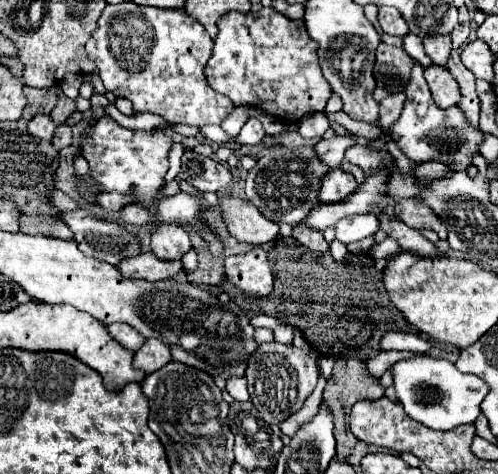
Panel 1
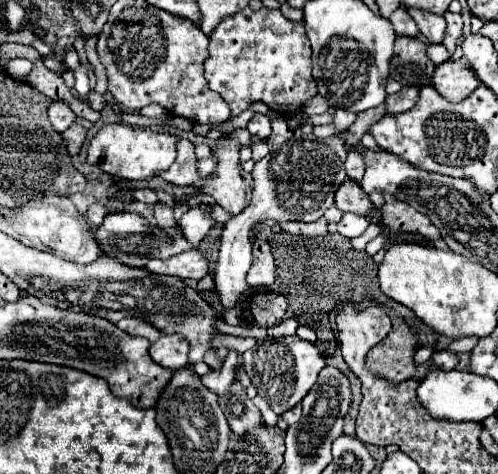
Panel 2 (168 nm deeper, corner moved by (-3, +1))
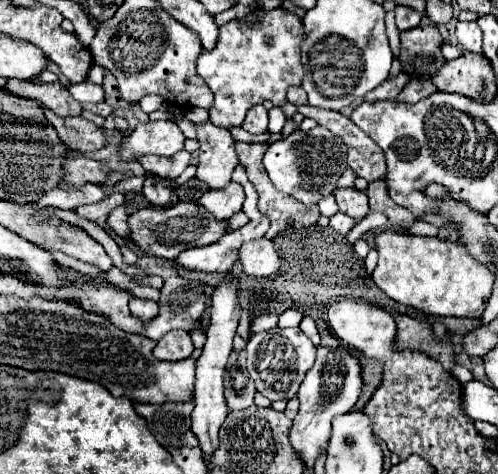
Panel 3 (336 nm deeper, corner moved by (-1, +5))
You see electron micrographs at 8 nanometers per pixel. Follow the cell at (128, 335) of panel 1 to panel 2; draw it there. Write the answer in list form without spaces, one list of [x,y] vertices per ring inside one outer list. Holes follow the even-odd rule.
[[[122,318],[122,320],[118,322],[118,328],[122,328],[124,332],[128,332],[128,334],[132,334],[132,336],[144,336],[144,338],[148,338],[150,342],[152,342],[152,340],[158,340],[158,336],[162,334],[156,326],[152,326],[150,322],[142,320],[142,318]]]

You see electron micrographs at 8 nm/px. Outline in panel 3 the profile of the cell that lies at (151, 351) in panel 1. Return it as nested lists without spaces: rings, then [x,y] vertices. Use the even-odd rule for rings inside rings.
[[[186,330],[168,332],[166,336],[162,336],[162,340],[158,340],[158,344],[154,348],[154,358],[176,362],[176,360],[188,358],[192,354],[192,350],[194,350],[194,344]]]

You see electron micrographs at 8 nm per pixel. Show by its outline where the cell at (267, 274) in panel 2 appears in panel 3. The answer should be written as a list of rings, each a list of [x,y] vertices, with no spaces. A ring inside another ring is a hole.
[[[264,236],[260,240],[252,240],[242,244],[240,256],[244,262],[244,272],[248,276],[264,278],[274,274],[280,268],[280,258],[274,244]]]

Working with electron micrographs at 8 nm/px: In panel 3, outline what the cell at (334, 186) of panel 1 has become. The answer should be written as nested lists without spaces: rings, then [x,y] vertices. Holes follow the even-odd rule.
[[[336,188],[334,198],[336,198],[338,208],[344,214],[352,216],[354,220],[362,220],[370,212],[366,194],[360,192],[360,190],[356,190],[356,188]]]

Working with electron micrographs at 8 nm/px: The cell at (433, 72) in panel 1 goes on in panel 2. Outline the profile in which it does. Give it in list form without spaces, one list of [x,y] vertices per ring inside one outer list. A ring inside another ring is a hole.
[[[448,60],[436,68],[432,84],[448,102],[460,102],[478,88],[480,80],[470,66]]]

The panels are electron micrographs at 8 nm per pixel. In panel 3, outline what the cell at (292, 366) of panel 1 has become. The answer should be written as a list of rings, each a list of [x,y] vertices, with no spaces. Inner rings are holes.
[[[270,328],[258,332],[248,340],[246,346],[246,364],[248,372],[262,396],[268,400],[290,400],[296,396],[306,372],[314,366],[316,346],[300,328]]]

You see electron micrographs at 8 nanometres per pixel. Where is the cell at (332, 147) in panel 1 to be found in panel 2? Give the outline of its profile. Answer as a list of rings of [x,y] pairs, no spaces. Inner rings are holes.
[[[382,104],[382,112],[378,110],[378,108],[370,108],[370,110],[364,110],[364,112],[360,112],[358,114],[358,118],[356,118],[356,122],[350,126],[352,128],[352,132],[356,132],[356,136],[364,136],[364,132],[376,122],[376,120],[380,120],[382,116],[384,116],[384,104]]]

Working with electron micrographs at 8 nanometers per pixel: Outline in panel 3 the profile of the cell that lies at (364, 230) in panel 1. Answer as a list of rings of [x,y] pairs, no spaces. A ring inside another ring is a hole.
[[[338,212],[338,214],[334,214],[334,216],[330,218],[330,226],[332,226],[336,232],[344,234],[344,236],[354,228],[354,224],[356,224],[356,220],[350,218],[350,216],[346,216],[346,214],[342,214],[342,212]]]

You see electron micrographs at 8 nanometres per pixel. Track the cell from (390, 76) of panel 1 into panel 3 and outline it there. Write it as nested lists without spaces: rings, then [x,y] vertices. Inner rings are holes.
[[[434,24],[416,26],[400,34],[400,64],[402,72],[410,78],[428,80],[432,78],[444,64],[444,56],[440,52],[442,36]]]

